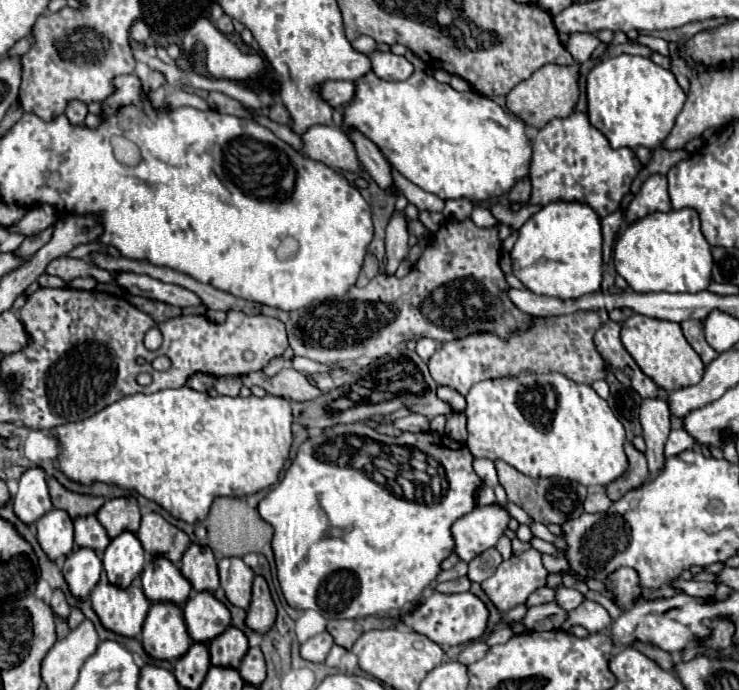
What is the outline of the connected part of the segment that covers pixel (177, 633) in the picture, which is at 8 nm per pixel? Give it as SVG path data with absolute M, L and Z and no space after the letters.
M153 601L143 623L141 643L151 657L179 659L191 645L183 609L177 603Z

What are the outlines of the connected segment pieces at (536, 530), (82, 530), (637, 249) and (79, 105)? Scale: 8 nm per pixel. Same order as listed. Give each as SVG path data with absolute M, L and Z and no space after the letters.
M533 523L533 525L531 525L531 531L533 531L533 535L535 535L535 537L539 537L539 539L543 539L543 541L551 541L551 543L553 543L553 545L557 545L559 549L567 551L567 543L565 543L565 541L561 541L561 539L557 539L557 535L549 533L549 531L547 531L547 527L545 527L543 523Z
M95 515L77 517L75 521L75 543L79 547L93 547L95 551L103 551L109 545L109 535Z
M695 209L651 213L631 223L615 243L613 261L617 273L637 293L699 293L711 283L711 245L701 233L701 221Z
M69 101L67 109L65 109L65 115L69 117L69 121L73 125L83 125L85 115L87 115L87 105L83 101Z

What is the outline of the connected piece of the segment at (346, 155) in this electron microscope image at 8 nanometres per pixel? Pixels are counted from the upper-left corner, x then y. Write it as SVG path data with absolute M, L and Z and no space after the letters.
M313 125L303 135L303 153L309 159L321 161L331 169L343 171L363 171L353 143L345 139L343 131L333 125Z

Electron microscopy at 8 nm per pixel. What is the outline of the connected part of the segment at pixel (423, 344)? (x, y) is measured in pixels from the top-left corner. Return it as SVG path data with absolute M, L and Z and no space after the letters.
M423 337L423 339L419 339L417 341L417 355L421 357L421 359L429 359L429 355L433 355L433 351L437 349L437 343L433 341L433 339L427 339L427 337Z

